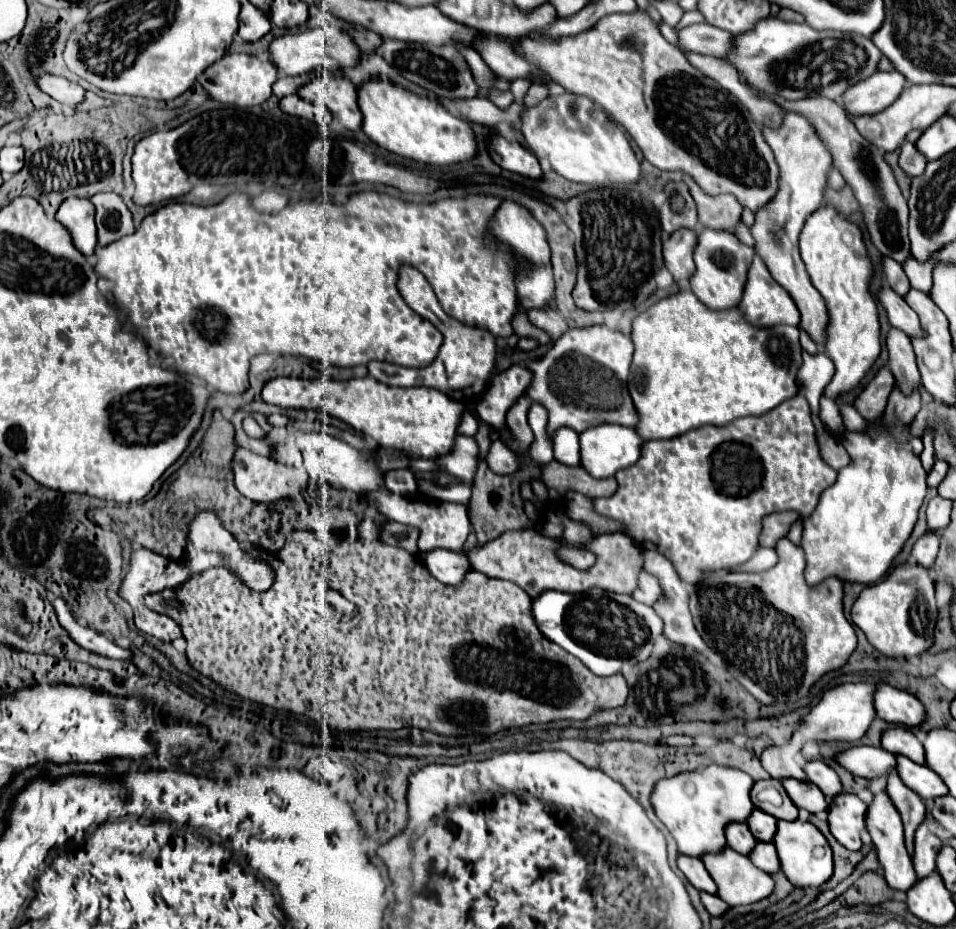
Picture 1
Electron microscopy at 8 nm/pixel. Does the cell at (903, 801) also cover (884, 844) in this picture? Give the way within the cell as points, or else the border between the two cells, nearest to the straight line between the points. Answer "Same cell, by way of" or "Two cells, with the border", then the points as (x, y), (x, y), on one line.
Two cells, with the border (886, 790), (887, 796), (900, 814), (904, 826), (906, 849), (911, 855)

